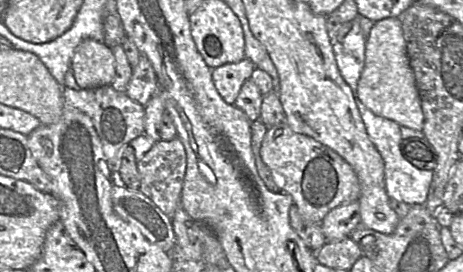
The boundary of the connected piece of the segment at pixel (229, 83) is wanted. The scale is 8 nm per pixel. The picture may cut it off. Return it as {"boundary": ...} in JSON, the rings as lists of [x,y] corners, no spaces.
{"boundary":[[[243,58],[240,62],[225,64],[212,70],[212,79],[219,95],[227,104],[234,104],[245,81],[250,79],[256,66]]]}

